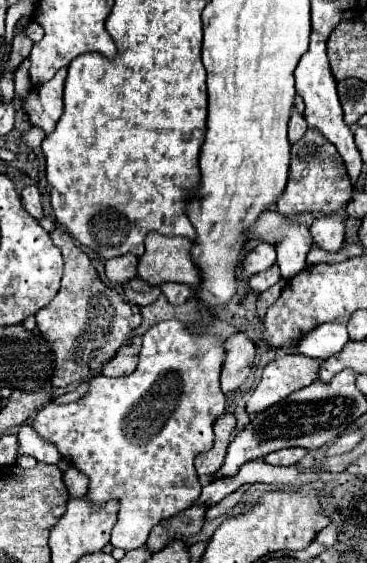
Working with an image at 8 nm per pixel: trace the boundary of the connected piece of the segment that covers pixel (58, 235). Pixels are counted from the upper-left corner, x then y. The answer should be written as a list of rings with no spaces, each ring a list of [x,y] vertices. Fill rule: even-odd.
[[[57,227],[51,233],[51,239],[63,253],[65,271],[59,293],[49,305],[39,309],[35,317],[41,335],[51,343],[57,357],[57,369],[51,383],[55,387],[67,387],[101,369],[123,345],[123,341],[141,325],[141,313],[139,307],[127,303],[121,293],[99,279],[97,269],[67,231]]]

